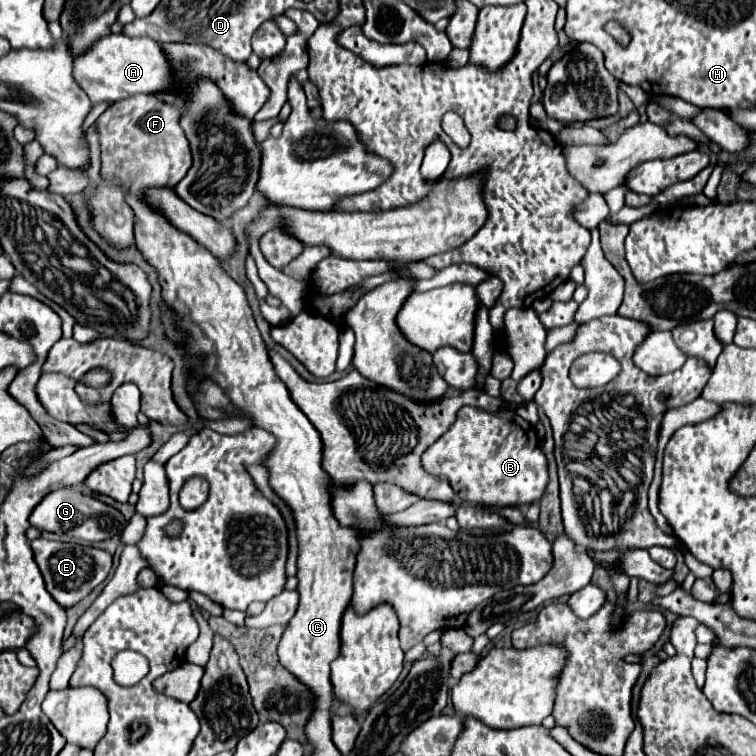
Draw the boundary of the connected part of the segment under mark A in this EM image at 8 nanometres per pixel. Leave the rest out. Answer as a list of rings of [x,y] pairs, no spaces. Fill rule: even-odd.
[[[104,35],[94,41],[84,53],[74,57],[74,81],[78,87],[96,103],[114,103],[136,93],[154,93],[170,87],[170,71],[166,71],[166,57],[158,41],[140,37],[132,39],[126,35]]]

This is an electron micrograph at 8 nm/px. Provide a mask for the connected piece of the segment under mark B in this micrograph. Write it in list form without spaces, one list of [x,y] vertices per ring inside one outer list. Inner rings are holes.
[[[462,407],[456,415],[456,423],[432,445],[428,447],[424,453],[422,453],[422,467],[430,473],[430,475],[436,475],[436,477],[446,477],[452,485],[452,489],[456,491],[456,497],[458,501],[464,501],[464,503],[472,503],[472,505],[486,505],[486,507],[520,507],[520,509],[528,509],[532,503],[538,503],[542,499],[542,495],[546,493],[546,487],[548,487],[548,461],[546,461],[546,455],[544,451],[538,447],[538,435],[536,435],[536,429],[534,425],[530,425],[528,421],[524,421],[514,409],[502,409],[500,413],[486,413],[486,411],[480,411],[480,409],[474,409],[474,407]]]

